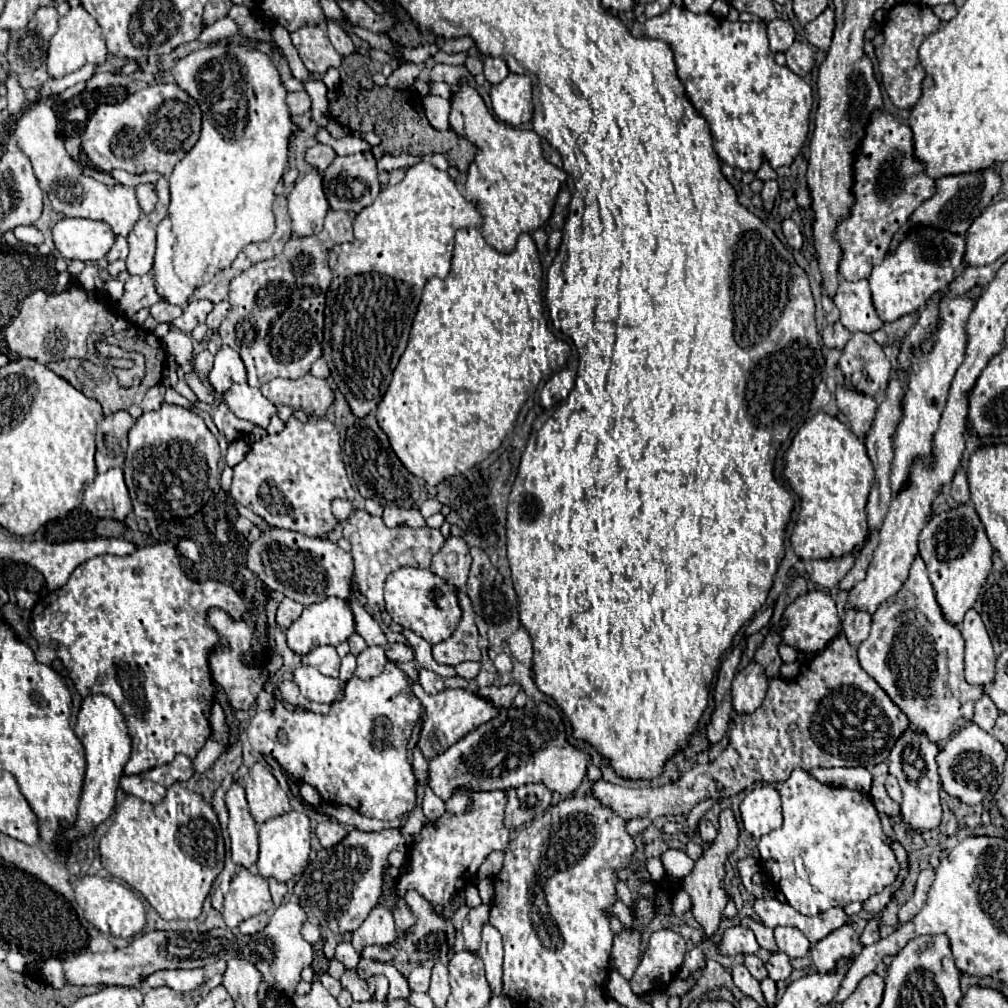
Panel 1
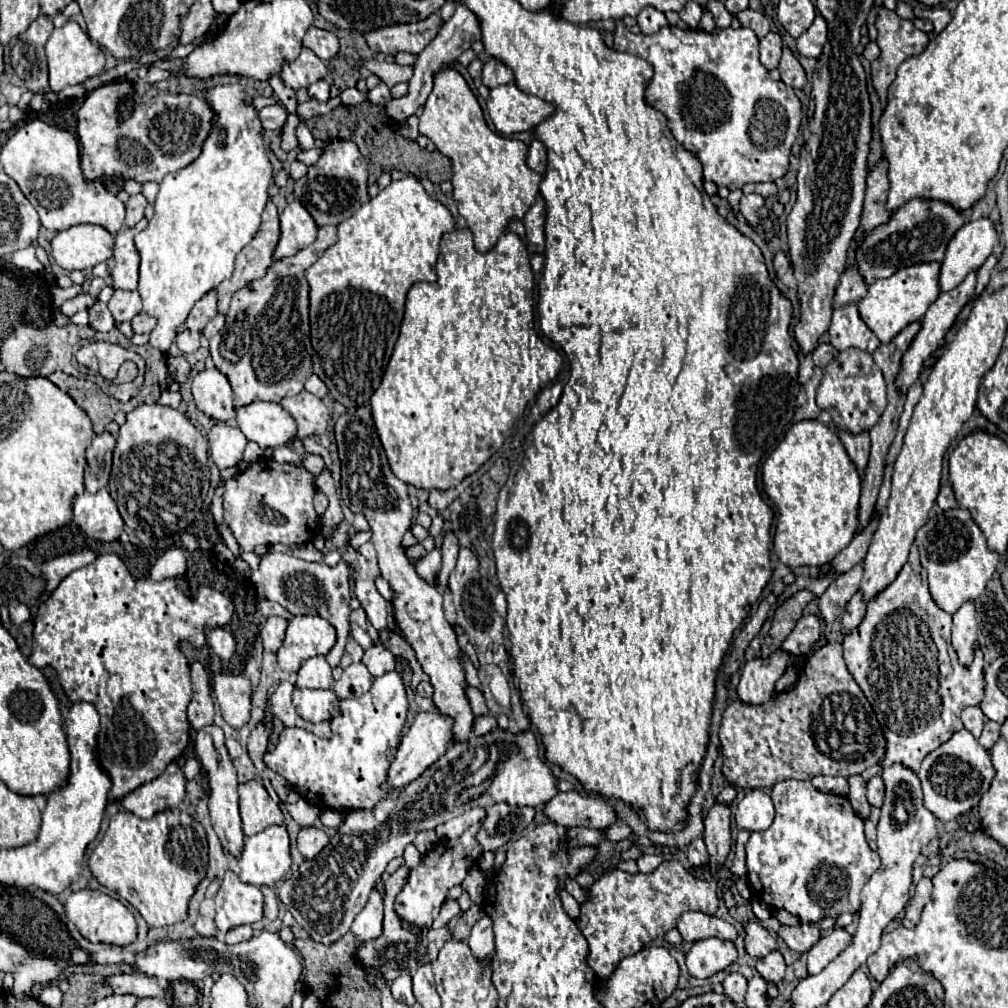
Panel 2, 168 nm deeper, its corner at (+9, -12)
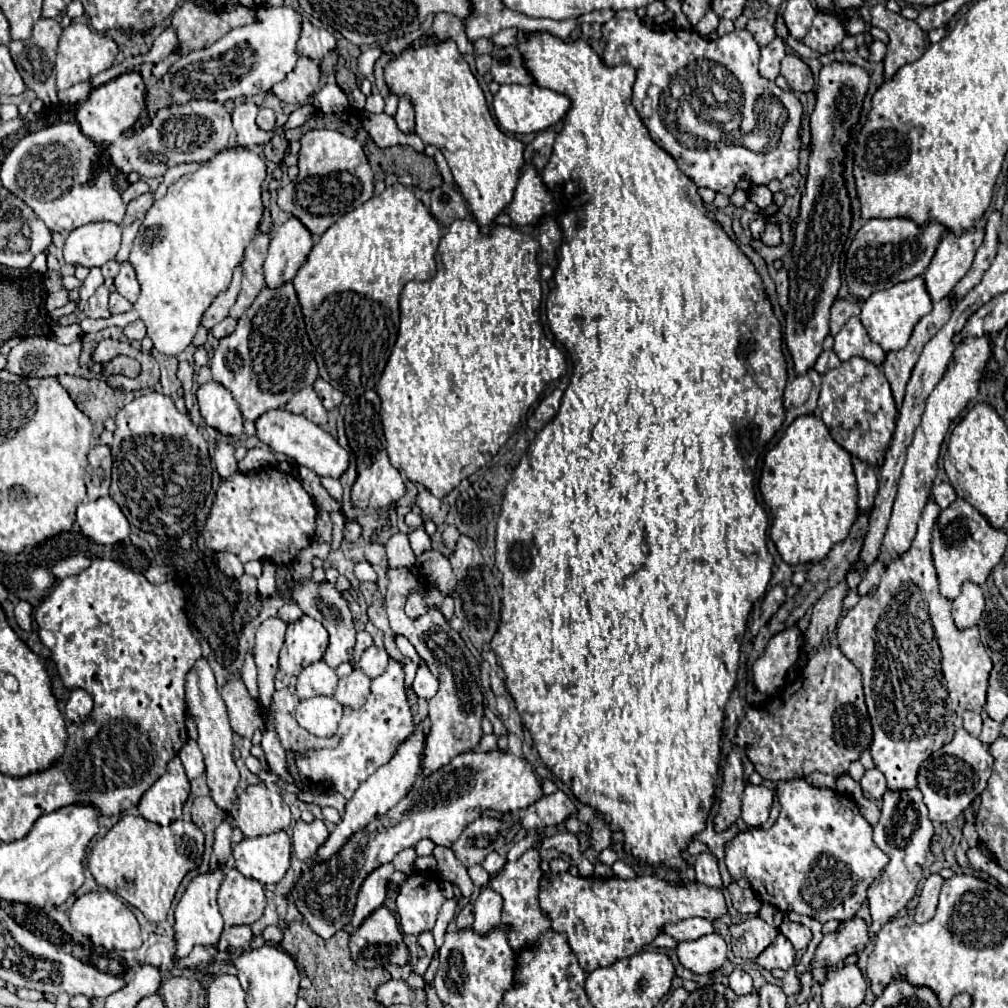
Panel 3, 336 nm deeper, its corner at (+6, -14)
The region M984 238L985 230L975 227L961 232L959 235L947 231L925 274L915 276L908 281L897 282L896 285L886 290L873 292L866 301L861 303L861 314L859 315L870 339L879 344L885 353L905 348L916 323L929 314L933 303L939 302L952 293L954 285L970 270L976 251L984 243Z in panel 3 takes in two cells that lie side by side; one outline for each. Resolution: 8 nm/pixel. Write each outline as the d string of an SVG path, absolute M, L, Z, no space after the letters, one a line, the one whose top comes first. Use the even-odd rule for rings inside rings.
M970 228L959 235L947 231L923 274L932 303L952 293L954 285L965 276L972 267L976 251L982 246L985 230Z
M920 275L908 281L897 282L886 290L873 292L866 301L861 303L859 317L870 339L887 353L905 348L916 323L929 314L932 308L932 298L928 294L926 281L923 275Z

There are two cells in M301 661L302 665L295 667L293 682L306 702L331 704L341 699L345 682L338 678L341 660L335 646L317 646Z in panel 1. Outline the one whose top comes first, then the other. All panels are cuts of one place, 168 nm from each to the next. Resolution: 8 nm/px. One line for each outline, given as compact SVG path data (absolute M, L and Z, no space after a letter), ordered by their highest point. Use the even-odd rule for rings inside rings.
M329 645L317 646L310 653L301 657L301 661L307 666L313 666L324 676L336 678L339 676L340 656L338 656L336 647Z
M302 663L298 668L295 667L293 682L300 689L302 697L306 702L313 701L331 704L343 696L345 682L338 677L324 676L313 666Z

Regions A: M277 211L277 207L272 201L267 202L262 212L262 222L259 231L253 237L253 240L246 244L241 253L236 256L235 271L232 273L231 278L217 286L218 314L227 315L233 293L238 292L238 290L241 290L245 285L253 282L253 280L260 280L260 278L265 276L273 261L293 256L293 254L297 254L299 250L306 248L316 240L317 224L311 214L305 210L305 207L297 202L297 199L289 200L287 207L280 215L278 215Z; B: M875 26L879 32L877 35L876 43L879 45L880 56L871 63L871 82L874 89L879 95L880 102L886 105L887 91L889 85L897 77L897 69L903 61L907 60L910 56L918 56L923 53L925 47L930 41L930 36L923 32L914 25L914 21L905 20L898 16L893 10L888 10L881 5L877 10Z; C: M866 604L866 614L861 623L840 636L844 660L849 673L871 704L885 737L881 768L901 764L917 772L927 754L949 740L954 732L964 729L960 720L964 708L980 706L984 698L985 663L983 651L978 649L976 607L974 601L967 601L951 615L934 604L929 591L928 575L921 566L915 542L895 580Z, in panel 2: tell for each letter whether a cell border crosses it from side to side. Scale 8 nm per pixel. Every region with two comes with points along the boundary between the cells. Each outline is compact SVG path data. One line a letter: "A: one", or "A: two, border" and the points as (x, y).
A: two, border (280, 215), (278, 242), (272, 252), (274, 260)
B: one
C: two, border (952, 615), (950, 643), (957, 659), (964, 664), (970, 663), (977, 648)

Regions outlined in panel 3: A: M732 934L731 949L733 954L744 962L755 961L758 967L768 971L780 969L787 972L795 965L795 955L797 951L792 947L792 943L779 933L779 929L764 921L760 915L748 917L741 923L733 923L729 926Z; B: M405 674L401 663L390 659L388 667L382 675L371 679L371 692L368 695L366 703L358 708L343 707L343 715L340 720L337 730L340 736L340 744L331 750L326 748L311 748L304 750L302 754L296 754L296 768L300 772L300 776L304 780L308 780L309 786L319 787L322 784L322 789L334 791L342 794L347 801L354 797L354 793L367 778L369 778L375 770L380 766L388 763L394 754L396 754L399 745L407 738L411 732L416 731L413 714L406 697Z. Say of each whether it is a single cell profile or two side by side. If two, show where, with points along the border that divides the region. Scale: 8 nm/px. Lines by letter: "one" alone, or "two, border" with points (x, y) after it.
A: two, border (778, 932), (771, 944), (755, 961)
B: one

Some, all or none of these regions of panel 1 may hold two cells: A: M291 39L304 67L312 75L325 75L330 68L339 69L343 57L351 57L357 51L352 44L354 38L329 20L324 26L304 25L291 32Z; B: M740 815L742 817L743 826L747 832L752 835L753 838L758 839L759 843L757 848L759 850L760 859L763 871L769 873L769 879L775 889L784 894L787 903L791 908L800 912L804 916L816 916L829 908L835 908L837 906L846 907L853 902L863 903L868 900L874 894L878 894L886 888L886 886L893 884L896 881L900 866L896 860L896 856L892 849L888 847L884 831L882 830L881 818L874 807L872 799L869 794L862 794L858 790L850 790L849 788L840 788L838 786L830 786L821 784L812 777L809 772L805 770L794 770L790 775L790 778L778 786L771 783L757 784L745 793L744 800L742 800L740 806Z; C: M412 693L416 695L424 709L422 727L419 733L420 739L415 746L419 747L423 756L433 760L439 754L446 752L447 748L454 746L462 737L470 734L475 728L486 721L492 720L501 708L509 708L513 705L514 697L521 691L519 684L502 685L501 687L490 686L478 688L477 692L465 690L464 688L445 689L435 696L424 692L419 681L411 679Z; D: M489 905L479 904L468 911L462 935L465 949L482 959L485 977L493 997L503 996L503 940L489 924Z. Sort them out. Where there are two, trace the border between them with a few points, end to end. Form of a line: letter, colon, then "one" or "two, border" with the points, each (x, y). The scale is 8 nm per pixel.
A: two, border (324, 26), (324, 31), (331, 45), (342, 57)
B: two, border (778, 786), (782, 823), (777, 829), (773, 829), (758, 839)
C: two, border (476, 693), (487, 697), (498, 709)
D: two, border (488, 923), (481, 930), (480, 956)

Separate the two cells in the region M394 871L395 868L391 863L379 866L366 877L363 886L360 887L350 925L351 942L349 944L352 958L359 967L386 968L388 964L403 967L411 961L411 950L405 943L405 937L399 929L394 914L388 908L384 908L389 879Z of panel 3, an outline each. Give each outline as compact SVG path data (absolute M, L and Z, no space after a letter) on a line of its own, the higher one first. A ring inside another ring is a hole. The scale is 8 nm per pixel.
M389 863L388 865L379 866L366 877L363 886L360 887L360 893L358 893L350 930L360 929L363 922L367 921L368 916L384 905L389 879L394 871L393 864Z
M381 906L379 910L374 910L367 921L363 922L360 929L351 930L350 953L356 965L367 969L392 966L403 967L411 961L411 950L399 924L396 922L394 914L388 908Z

